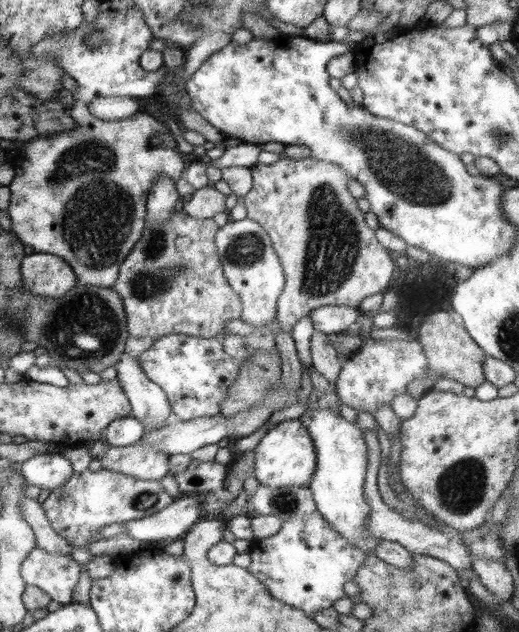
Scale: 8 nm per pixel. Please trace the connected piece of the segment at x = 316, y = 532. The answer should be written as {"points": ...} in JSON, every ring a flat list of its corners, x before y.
{"points":[[317,511,284,520,279,532,273,536,264,539,253,538,248,554,252,562,247,571,257,577,275,599,293,608,301,609,309,616,313,616,317,610,333,606,335,601,346,596,343,584,353,580,367,556,365,552,349,544,347,539,331,528,331,524,327,523,323,515]]}

